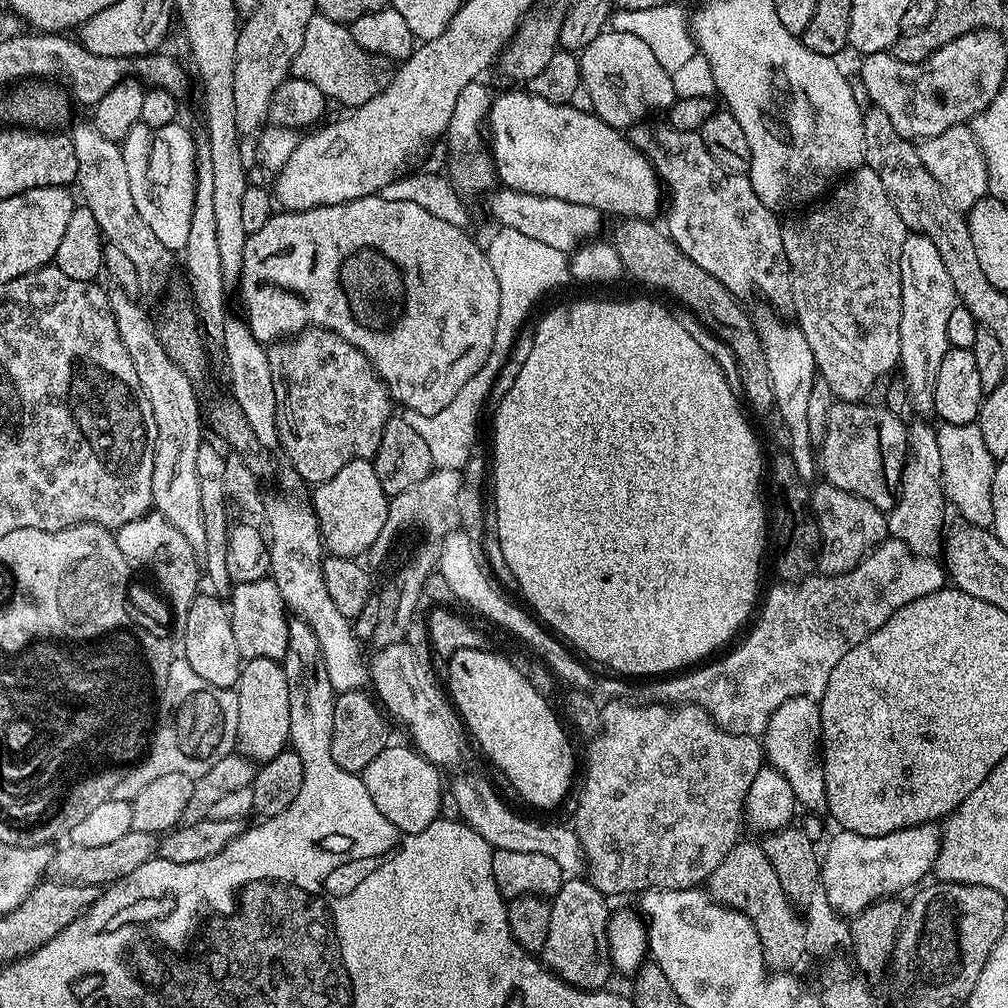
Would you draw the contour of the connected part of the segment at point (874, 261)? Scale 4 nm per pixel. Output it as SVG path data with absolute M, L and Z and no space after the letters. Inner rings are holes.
M867 166L857 168L842 183L839 183L820 203L813 208L807 209L806 214L788 219L781 225L782 244L785 247L787 262L791 268L791 304L794 304L796 312L795 321L797 327L806 334L806 342L810 342L810 350L814 350L814 362L819 379L830 386L833 397L837 401L850 400L860 402L871 393L872 387L879 380L885 379L900 363L900 334L901 334L901 260L902 245L908 235L905 223L895 210L894 204L890 202L889 194L886 193L882 180Z

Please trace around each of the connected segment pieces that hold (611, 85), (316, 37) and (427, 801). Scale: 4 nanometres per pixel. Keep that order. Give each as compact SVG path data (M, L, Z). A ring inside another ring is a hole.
M606 30L579 53L578 59L582 88L588 91L591 111L615 128L627 130L651 117L651 112L663 113L677 98L672 73L654 58L650 46L638 34Z
M317 14L310 18L306 26L306 38L302 38L302 50L298 50L294 58L291 75L297 80L314 82L314 86L318 86L329 101L337 100L345 104L345 109L351 110L370 102L370 98L377 96L391 83L394 64L382 56L362 50L362 46L354 42L349 25Z
M395 744L384 748L382 754L364 768L362 779L366 790L370 790L370 798L374 798L374 806L382 810L391 824L403 832L421 832L441 815L440 803L446 800L445 785L444 788L440 785L442 772L415 748Z

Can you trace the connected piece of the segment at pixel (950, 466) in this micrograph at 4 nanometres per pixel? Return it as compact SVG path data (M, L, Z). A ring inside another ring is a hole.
M941 423L936 428L938 450L942 453L942 474L944 475L944 490L949 497L961 496L966 503L961 506L963 519L977 528L991 529L994 522L994 506L990 500L992 479L996 473L997 457L986 450L986 442L982 438L979 423L946 424Z

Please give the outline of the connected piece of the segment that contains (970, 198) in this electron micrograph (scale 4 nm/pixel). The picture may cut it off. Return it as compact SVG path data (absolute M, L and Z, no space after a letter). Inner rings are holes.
M968 124L950 126L950 130L942 130L942 134L927 136L916 144L918 158L922 158L922 166L930 170L934 182L942 186L942 194L950 206L961 214L968 213L982 197L988 195L988 167L982 154L982 146L978 146L978 138L974 138Z

